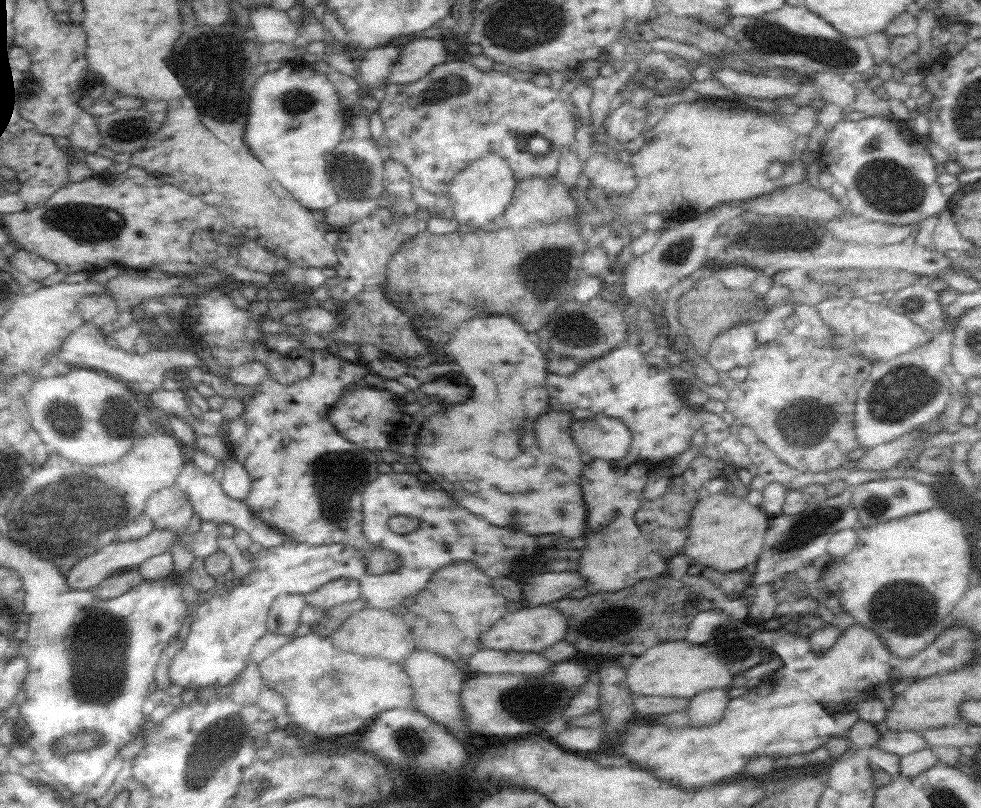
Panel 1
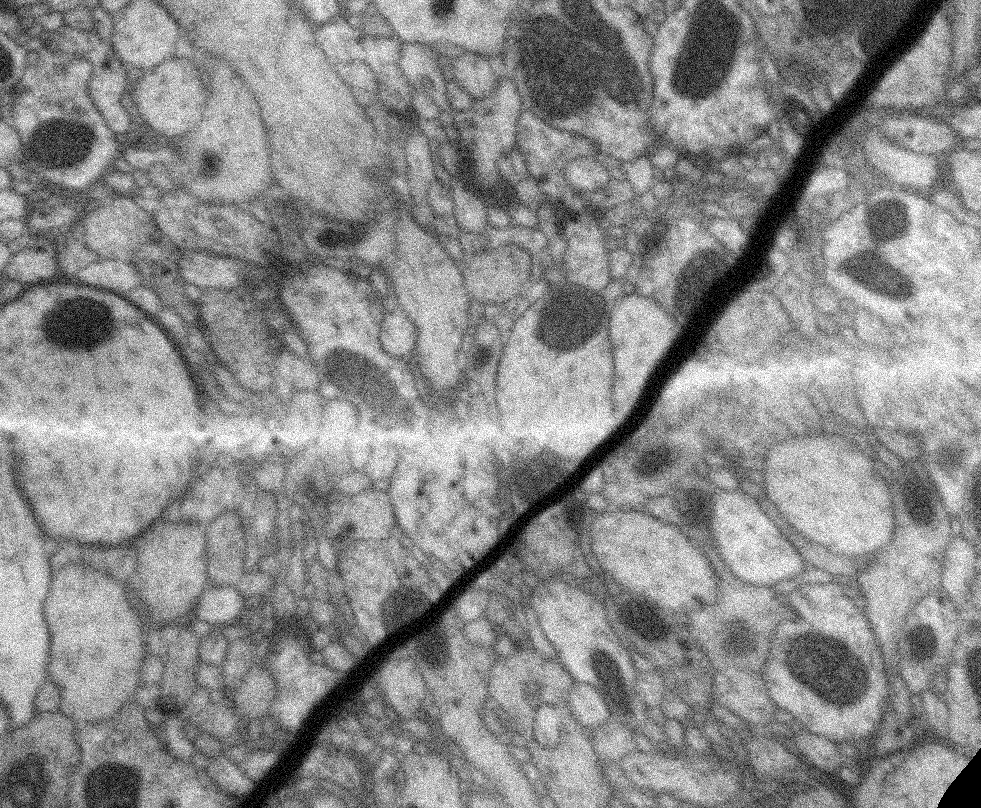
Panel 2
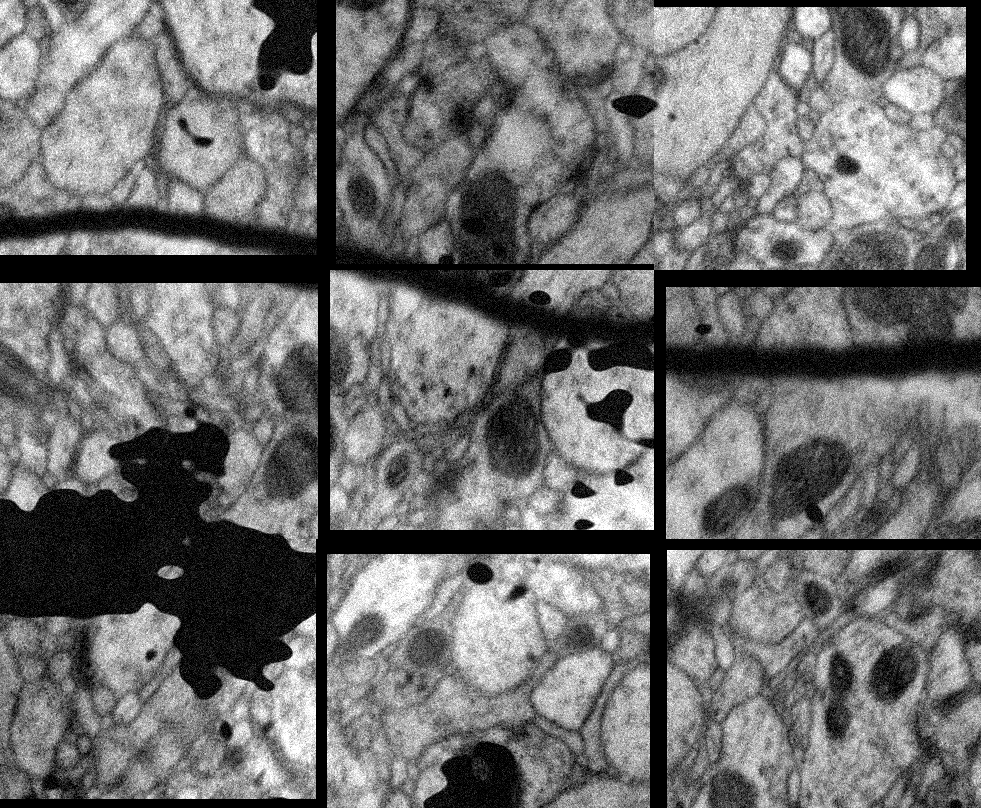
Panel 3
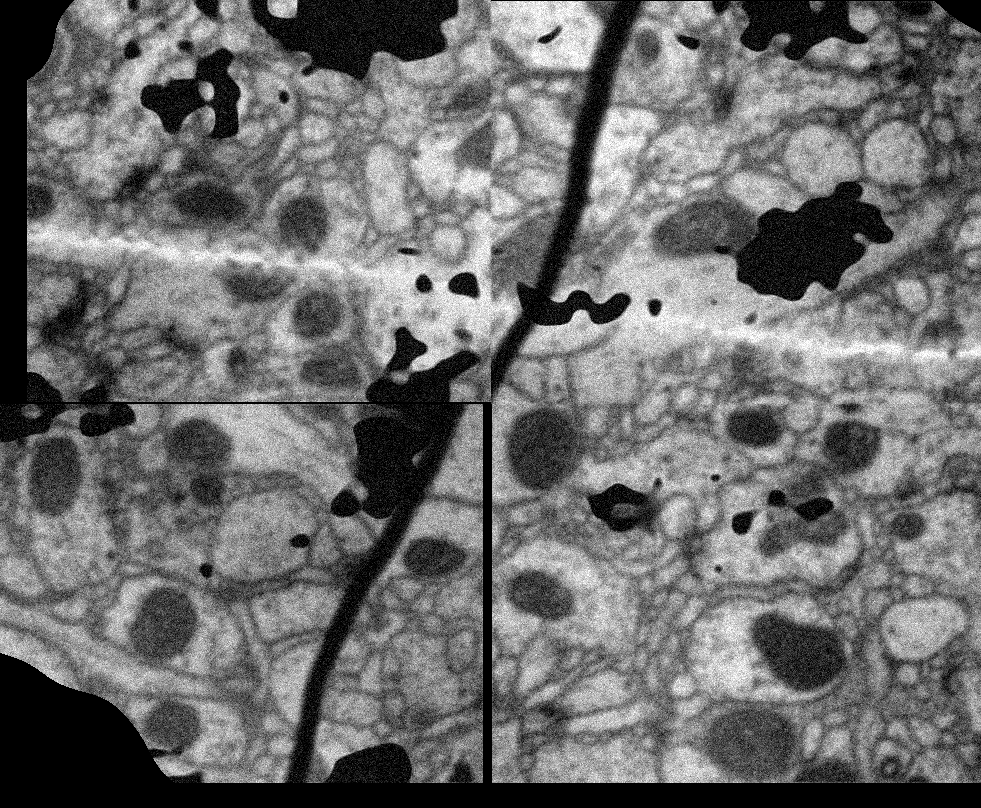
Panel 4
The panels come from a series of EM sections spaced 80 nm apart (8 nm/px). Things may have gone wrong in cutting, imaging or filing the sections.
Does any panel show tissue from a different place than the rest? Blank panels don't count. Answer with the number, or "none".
1

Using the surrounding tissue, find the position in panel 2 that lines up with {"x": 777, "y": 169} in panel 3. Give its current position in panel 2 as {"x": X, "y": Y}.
{"x": 414, "y": 75}

